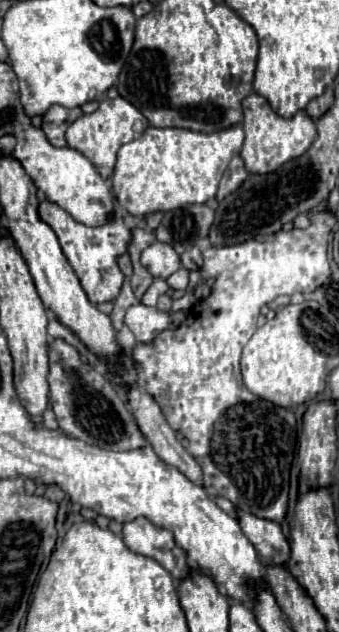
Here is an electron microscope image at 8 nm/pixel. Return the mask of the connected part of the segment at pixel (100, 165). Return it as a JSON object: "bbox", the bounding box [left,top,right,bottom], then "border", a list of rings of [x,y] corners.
{"bbox":[66,97,150,179],"border":[[[106,97],[100,101],[100,107],[94,113],[82,115],[68,127],[66,141],[68,141],[68,147],[80,151],[84,157],[88,157],[92,161],[92,165],[102,175],[102,179],[108,179],[116,165],[118,149],[124,143],[138,139],[148,129],[148,125],[150,125],[148,119],[130,101],[126,101],[124,97],[116,97],[116,99]]]}

